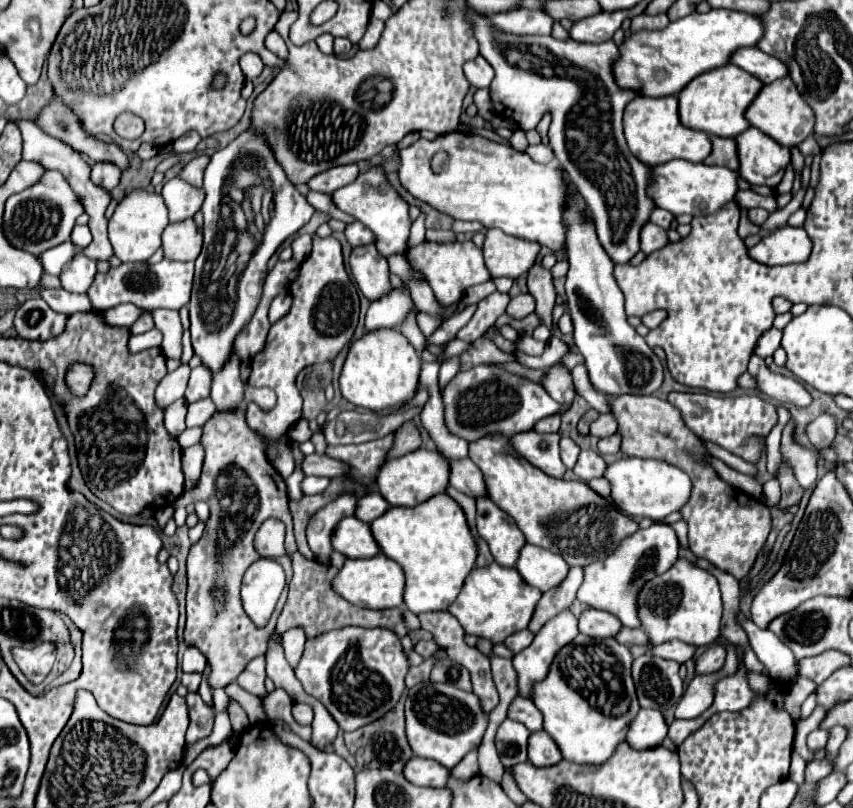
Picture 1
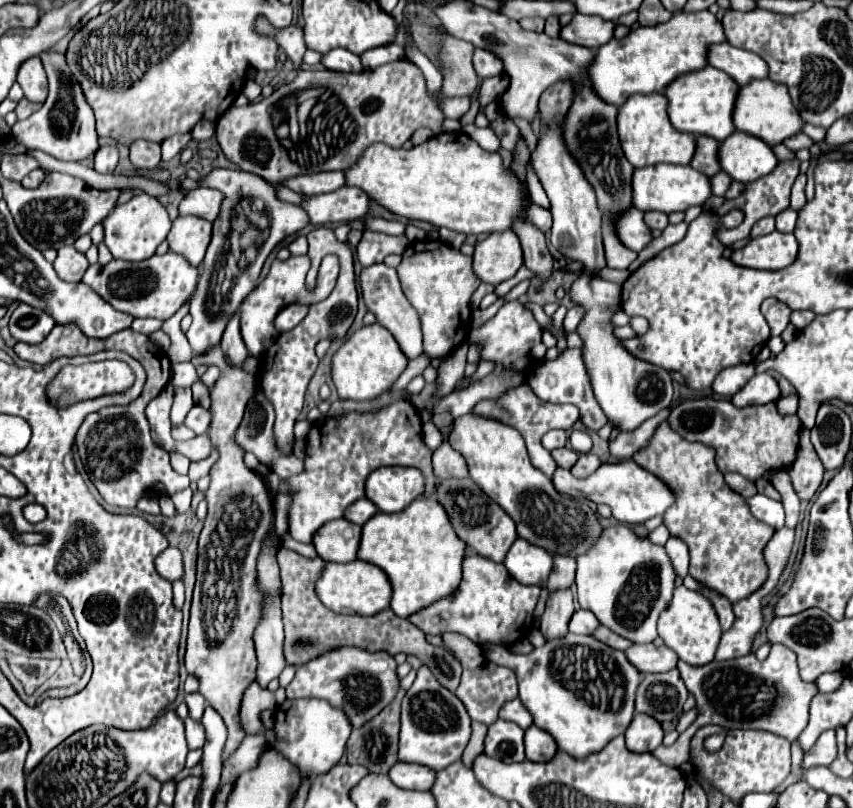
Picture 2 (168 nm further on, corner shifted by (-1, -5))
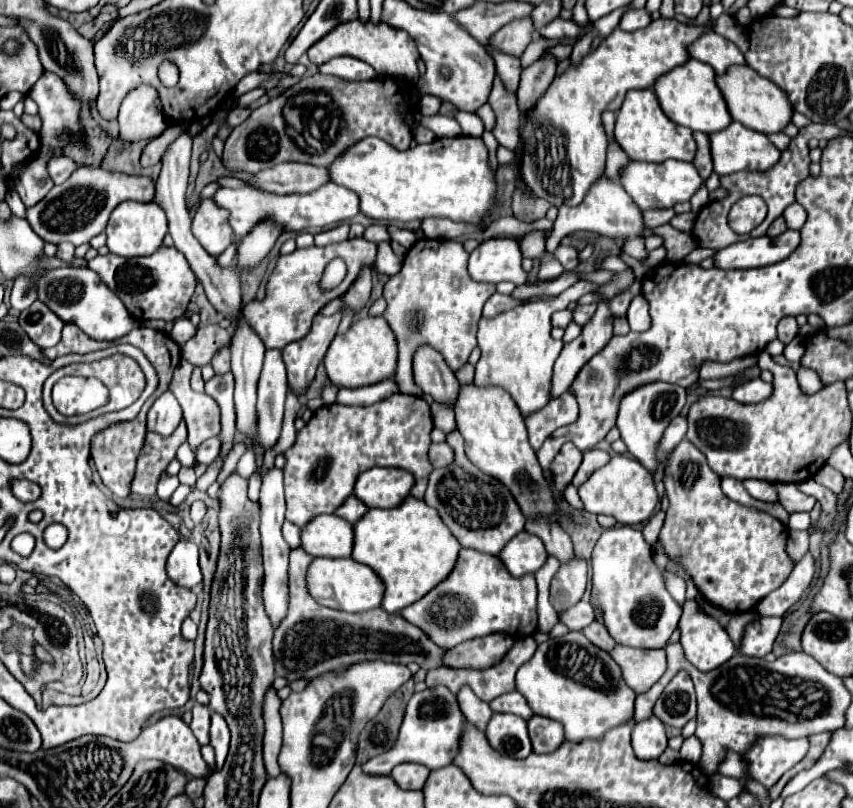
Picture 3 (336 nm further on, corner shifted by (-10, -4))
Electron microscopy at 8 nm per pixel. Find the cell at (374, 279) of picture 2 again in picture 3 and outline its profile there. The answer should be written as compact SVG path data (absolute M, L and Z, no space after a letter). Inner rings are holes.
M421 344L413 354L413 380L435 402L453 402L461 388L443 356L429 344Z

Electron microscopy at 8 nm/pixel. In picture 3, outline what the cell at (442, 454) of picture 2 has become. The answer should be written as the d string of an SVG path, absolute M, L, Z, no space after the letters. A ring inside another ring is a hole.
M447 442L431 444L431 448L429 448L429 456L431 456L431 464L433 464L435 468L451 466L451 462L455 460L455 452L453 452L453 448L451 448Z

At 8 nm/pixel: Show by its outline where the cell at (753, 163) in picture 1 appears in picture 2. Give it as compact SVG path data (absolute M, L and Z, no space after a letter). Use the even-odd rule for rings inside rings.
M736 131L720 141L720 165L734 181L748 183L768 175L778 163L772 147L762 139Z

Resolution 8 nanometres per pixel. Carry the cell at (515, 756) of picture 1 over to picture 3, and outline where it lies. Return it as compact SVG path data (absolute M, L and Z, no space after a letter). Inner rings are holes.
M495 714L487 726L489 744L503 756L527 758L531 750L531 740L527 734L527 722L515 714Z

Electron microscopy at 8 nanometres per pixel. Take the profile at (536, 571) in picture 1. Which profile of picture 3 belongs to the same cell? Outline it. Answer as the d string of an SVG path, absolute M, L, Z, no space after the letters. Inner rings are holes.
M521 532L517 534L507 548L503 548L503 564L513 576L525 576L525 574L535 574L545 562L547 562L547 550L539 536Z

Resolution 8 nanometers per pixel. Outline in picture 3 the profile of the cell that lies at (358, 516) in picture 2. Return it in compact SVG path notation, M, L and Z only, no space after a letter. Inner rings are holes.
M349 496L345 500L345 504L339 508L339 512L335 512L335 514L339 514L341 518L345 518L345 520L349 520L349 522L355 524L357 520L361 520L365 516L367 510L369 510L367 504L363 504L357 496Z

